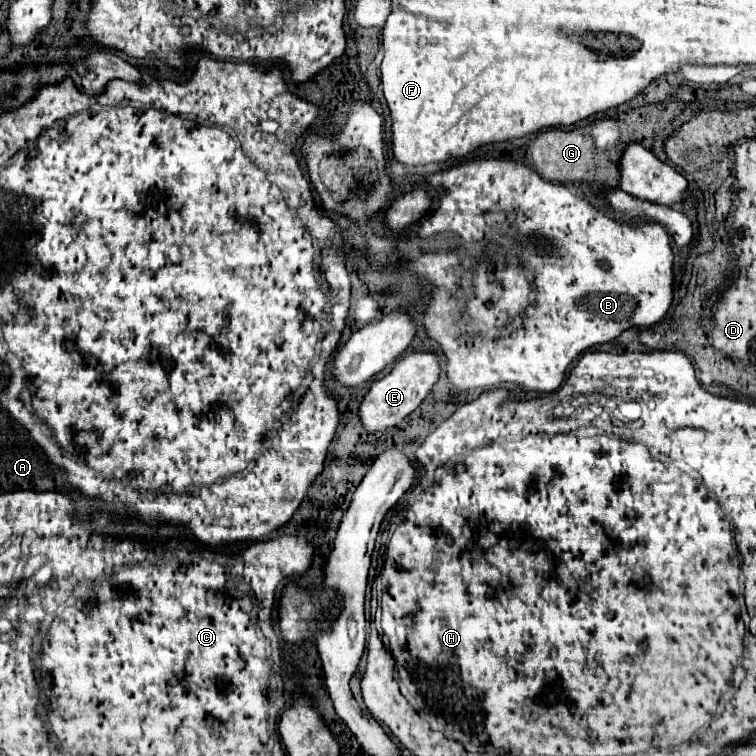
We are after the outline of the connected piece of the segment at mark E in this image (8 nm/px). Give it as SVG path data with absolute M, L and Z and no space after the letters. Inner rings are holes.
M411 353L405 359L401 359L389 375L375 381L369 389L369 393L359 403L359 419L363 423L363 429L367 433L379 433L385 429L391 429L399 425L409 413L413 413L421 401L427 397L429 389L439 379L439 361L433 353Z

